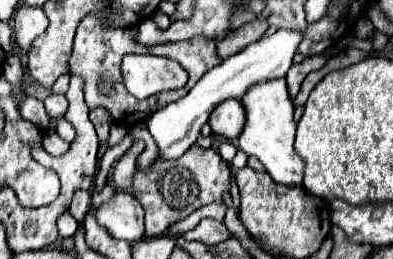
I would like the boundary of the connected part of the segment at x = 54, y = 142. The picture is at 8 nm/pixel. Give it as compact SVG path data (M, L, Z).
M50 131L46 137L44 137L44 151L48 151L50 155L62 155L64 151L68 151L68 143L62 141L54 131Z

